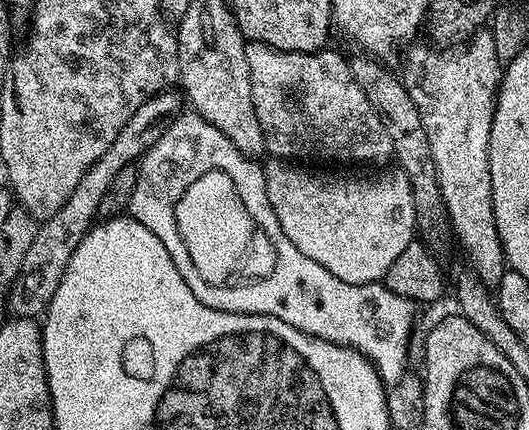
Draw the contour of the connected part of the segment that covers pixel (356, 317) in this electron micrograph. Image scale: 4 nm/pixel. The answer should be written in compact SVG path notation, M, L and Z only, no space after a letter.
M182 112L177 115L158 134L156 144L146 151L137 163L138 179L136 192L132 192L129 217L134 218L148 232L160 236L160 244L168 248L168 256L174 255L173 214L162 214L166 210L166 198L158 198L158 186L166 186L170 194L178 194L186 182L194 182L202 170L216 168L219 172L232 176L232 184L236 184L236 192L248 212L251 223L259 226L265 237L278 245L278 270L270 279L262 281L262 286L254 286L254 290L246 290L246 298L218 298L222 290L206 290L206 286L198 286L202 279L194 273L190 262L177 262L180 276L192 288L192 292L204 304L224 312L240 312L241 314L267 314L284 320L284 324L292 324L300 332L310 334L314 338L323 338L334 342L337 346L350 346L359 350L370 363L378 369L383 383L387 387L396 384L400 376L408 373L406 366L406 341L410 338L410 329L414 326L415 303L404 296L396 296L382 282L368 284L344 284L324 264L316 264L316 260L308 260L288 236L284 236L284 228L280 228L280 220L276 220L276 212L272 212L272 204L268 204L266 191L266 175L257 161L244 157L216 128L196 113Z

